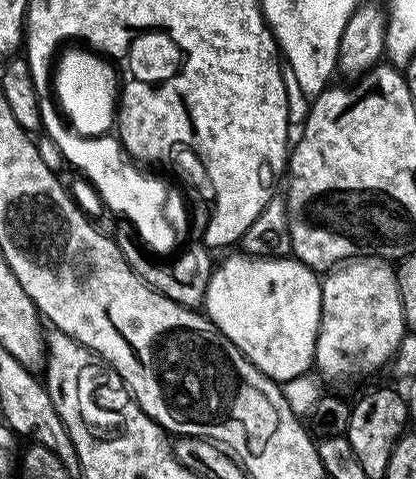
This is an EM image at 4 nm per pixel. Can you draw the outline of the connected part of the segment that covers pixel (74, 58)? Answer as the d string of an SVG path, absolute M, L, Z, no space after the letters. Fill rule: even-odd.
M75 46L59 55L54 70L54 88L67 123L87 138L103 137L115 125L120 96L120 78L115 65L95 51Z

